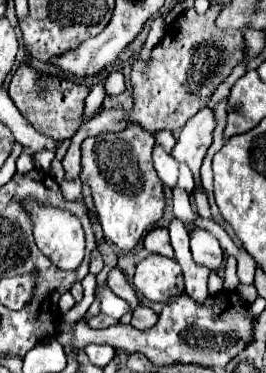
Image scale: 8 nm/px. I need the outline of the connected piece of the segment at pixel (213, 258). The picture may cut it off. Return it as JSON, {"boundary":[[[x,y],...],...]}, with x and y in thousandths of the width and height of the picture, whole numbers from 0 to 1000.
{"boundary":[[[722,601],[707,611],[707,633],[714,633],[714,665],[729,681],[729,702],[782,713],[797,729],[812,729],[842,702],[842,676],[812,633],[782,622],[774,611],[752,611],[744,601]]]}

